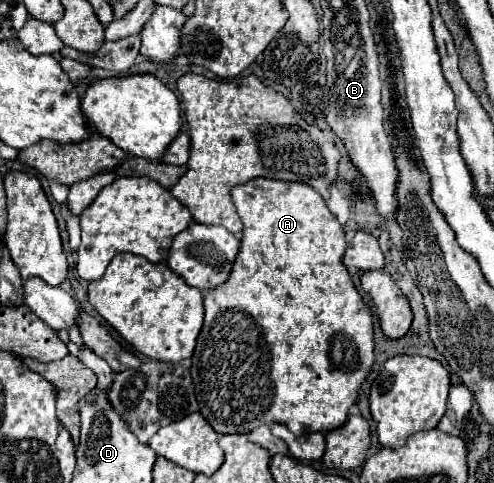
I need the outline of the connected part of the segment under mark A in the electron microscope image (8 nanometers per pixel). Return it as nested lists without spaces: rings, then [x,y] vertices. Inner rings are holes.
[[[254,178],[252,182],[246,182],[244,186],[232,188],[232,200],[236,204],[238,216],[244,224],[244,238],[240,244],[240,254],[232,272],[232,278],[228,280],[228,286],[224,290],[208,290],[204,292],[204,306],[206,306],[206,318],[204,328],[200,332],[200,338],[196,342],[196,350],[192,354],[192,382],[196,388],[196,400],[200,406],[200,414],[210,422],[210,426],[218,434],[248,434],[254,428],[262,424],[274,424],[280,422],[292,434],[314,434],[314,432],[330,432],[338,426],[344,426],[348,420],[350,406],[358,400],[358,390],[362,382],[372,372],[374,364],[374,322],[372,322],[372,310],[362,300],[358,290],[354,288],[354,282],[342,264],[342,256],[346,252],[346,238],[344,228],[334,218],[334,214],[328,210],[326,202],[316,194],[310,186],[298,184],[298,182],[280,182],[280,180],[266,180],[266,178]]]

